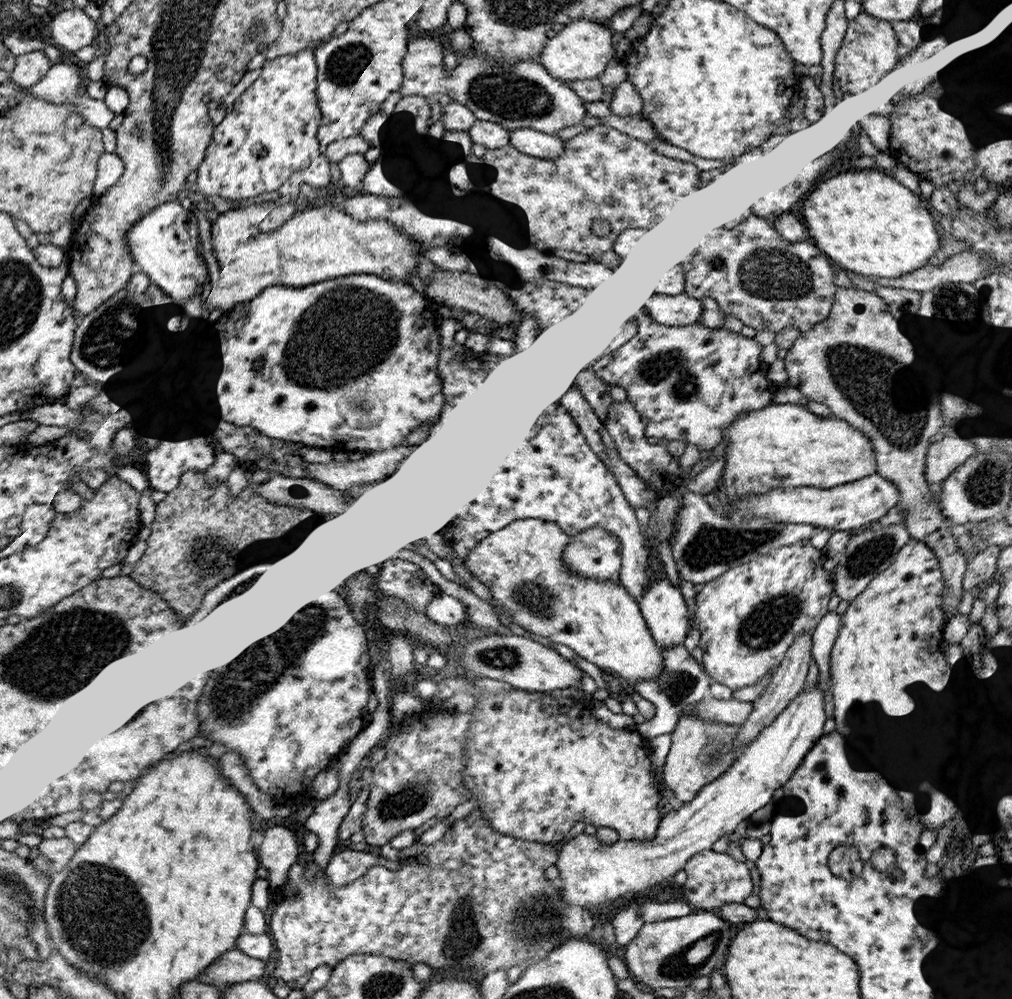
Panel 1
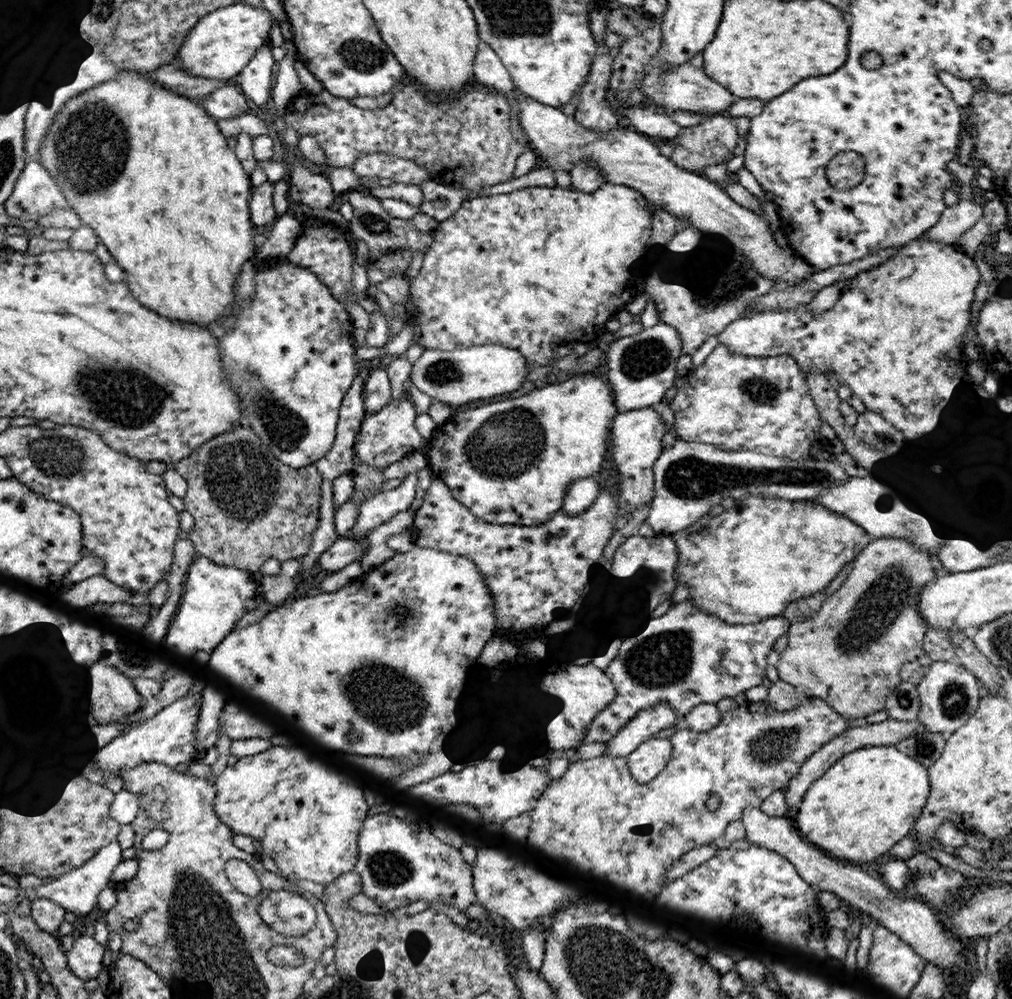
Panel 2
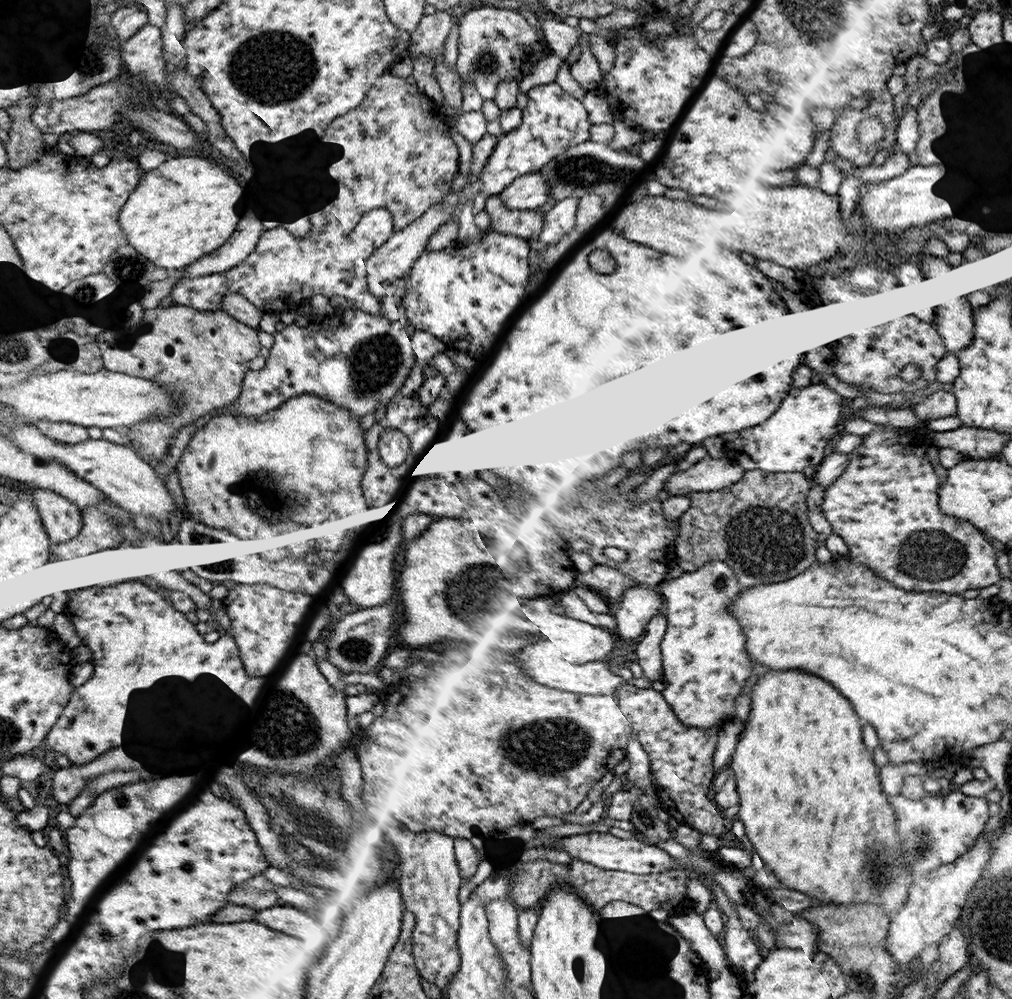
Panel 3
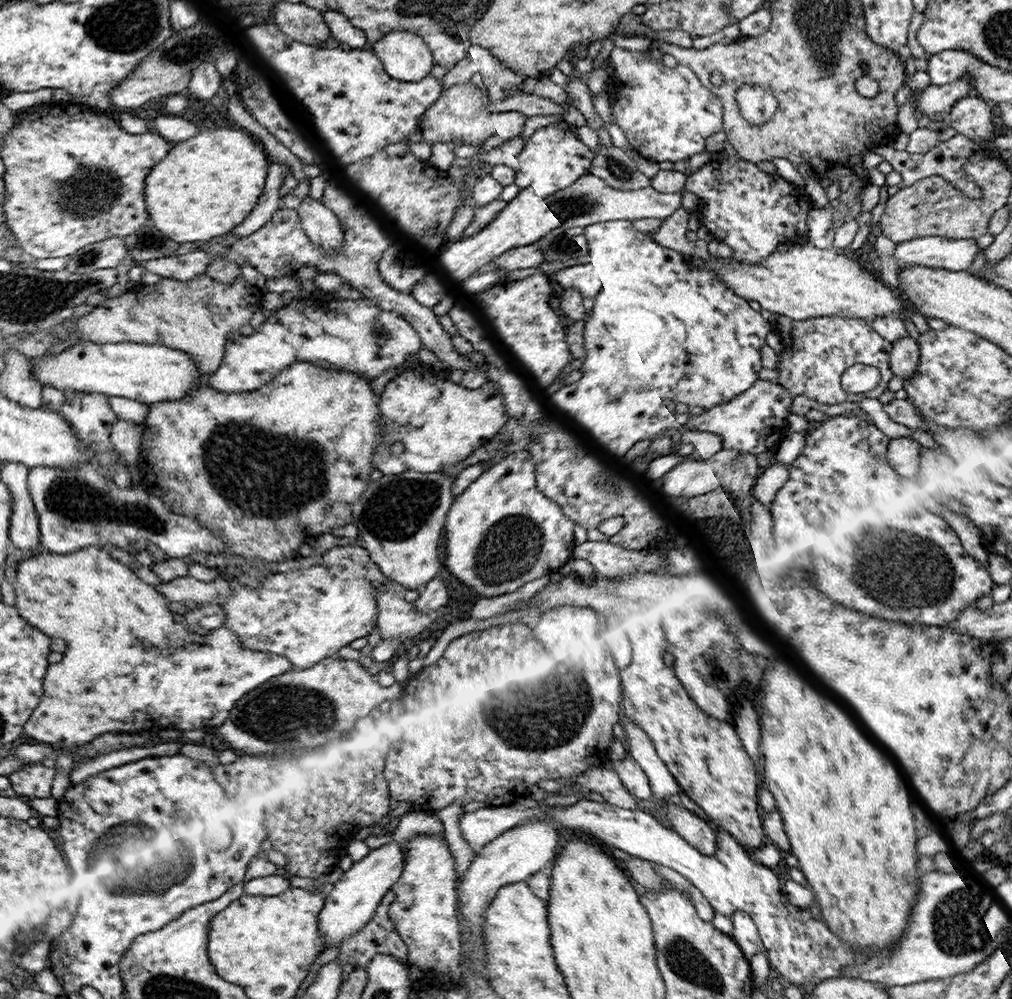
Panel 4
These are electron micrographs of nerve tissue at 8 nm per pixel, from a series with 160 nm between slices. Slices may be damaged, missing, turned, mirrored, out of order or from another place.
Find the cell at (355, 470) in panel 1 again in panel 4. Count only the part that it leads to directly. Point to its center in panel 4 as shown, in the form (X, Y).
(686, 479)

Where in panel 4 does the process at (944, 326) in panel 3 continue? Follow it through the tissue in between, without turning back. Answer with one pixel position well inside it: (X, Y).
(904, 359)

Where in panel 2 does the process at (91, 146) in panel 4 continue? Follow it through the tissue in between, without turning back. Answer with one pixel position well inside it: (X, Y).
(983, 780)

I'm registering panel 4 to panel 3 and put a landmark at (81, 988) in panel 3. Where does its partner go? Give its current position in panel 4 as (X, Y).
(128, 979)

